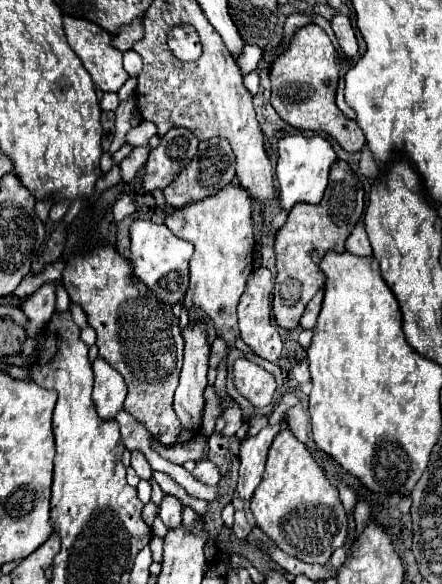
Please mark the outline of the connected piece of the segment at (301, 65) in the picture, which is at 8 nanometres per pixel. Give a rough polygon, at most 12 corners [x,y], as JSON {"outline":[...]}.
{"outline":[[318,24],[272,62],[270,104],[346,152],[366,138],[334,102],[340,56]]}

